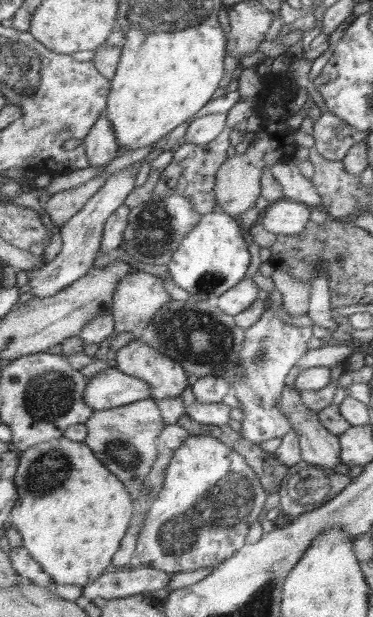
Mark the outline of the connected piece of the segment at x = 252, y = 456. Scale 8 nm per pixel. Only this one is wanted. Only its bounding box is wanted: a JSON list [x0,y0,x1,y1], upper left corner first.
[176,414,287,494]

